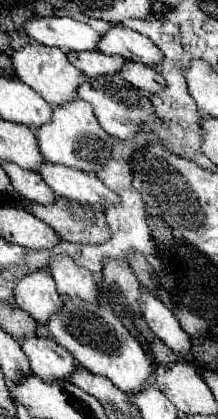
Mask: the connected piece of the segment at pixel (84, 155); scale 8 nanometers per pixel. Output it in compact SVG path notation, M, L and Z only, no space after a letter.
M82 99L64 101L62 105L52 109L52 119L40 127L34 127L34 135L40 147L40 153L50 163L70 165L82 171L94 173L100 163L104 163L104 155L110 155L112 137L98 125L90 105Z

